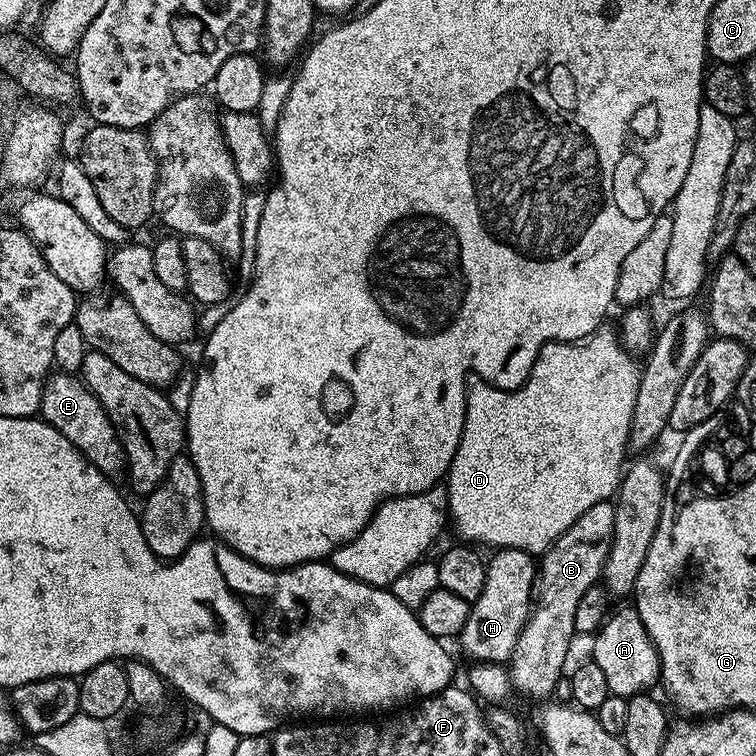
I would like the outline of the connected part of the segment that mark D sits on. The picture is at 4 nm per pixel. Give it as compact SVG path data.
M600 326L587 338L581 338L575 342L544 344L527 382L520 388L511 390L498 388L494 384L489 384L487 380L479 378L467 381L462 438L458 442L458 450L450 462L446 477L448 515L451 523L456 523L457 530L468 539L465 541L475 542L477 545L493 544L493 549L496 550L521 548L524 552L543 554L551 548L552 543L559 536L566 534L566 530L570 530L570 526L574 526L574 522L578 522L578 518L582 518L582 514L586 514L586 510L590 510L590 506L598 506L598 502L603 500L611 501L617 495L621 477L626 469L624 455L630 452L634 404L638 398L638 386L640 385L641 369L632 360L635 359L625 350L619 335L613 329L611 332L608 326Z

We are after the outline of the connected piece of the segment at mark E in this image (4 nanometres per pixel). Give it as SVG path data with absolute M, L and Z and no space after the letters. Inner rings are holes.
M72 374L53 375L44 385L39 415L50 426L54 426L54 430L61 432L105 476L116 478L119 472L121 475L125 471L124 447L120 445L112 420L104 412L96 395L84 385L83 379Z

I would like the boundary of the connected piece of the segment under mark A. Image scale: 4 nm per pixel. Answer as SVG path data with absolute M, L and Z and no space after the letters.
M628 606L621 612L614 612L601 623L595 633L596 641L592 644L590 660L602 669L611 695L631 698L647 693L651 689L648 687L660 680L660 656L635 607Z

